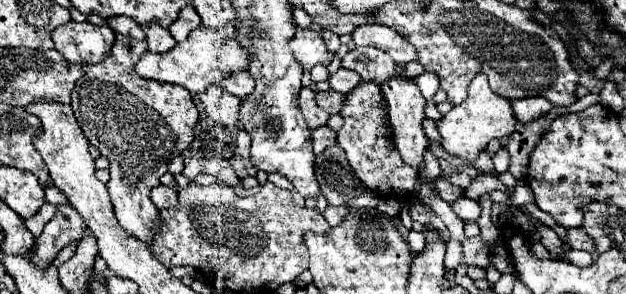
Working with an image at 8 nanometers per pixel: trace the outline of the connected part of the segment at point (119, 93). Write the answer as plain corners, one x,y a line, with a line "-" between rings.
119,38
103,62
83,66
85,74
73,88
71,106
73,106
75,118
77,118
79,126
83,128
83,134
87,136
87,140
95,148
99,148
101,156
105,156
109,160
111,180
107,184
107,192
115,206
115,216
117,216
119,224
125,230
129,230
129,234
135,234
135,238
151,244
153,232
159,228
161,218
159,218
159,210
155,208
155,204
149,198
149,192
153,186
159,186
159,176
163,176
167,172
169,162
175,156
179,156
193,142
193,128
199,120
199,112
191,100
191,94
187,90
183,90
181,86
149,82
135,74
133,68
143,52
147,52
147,42

